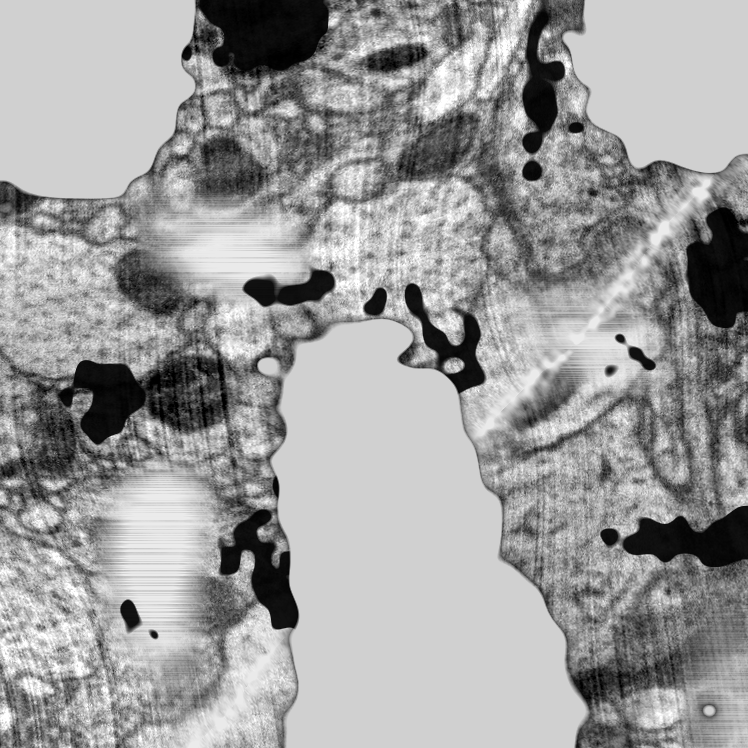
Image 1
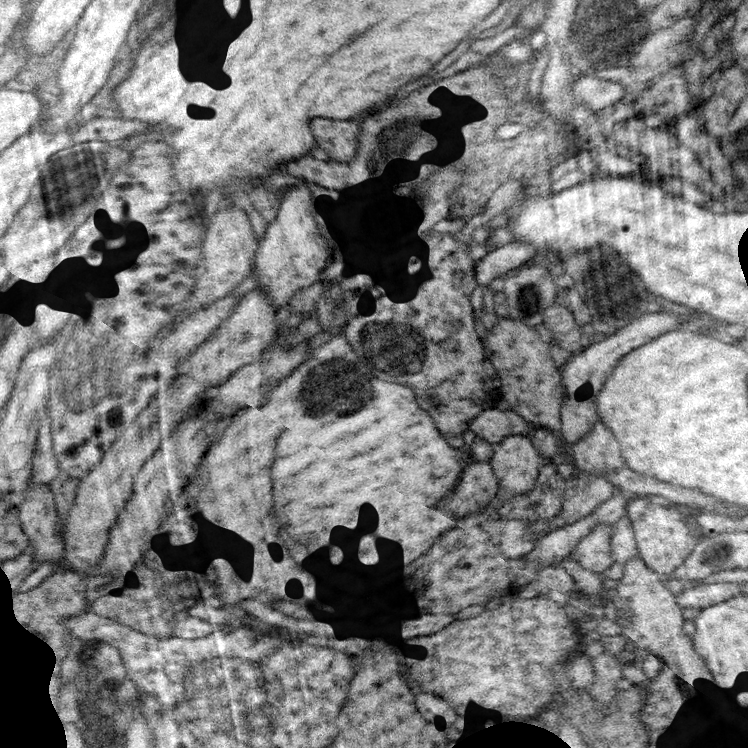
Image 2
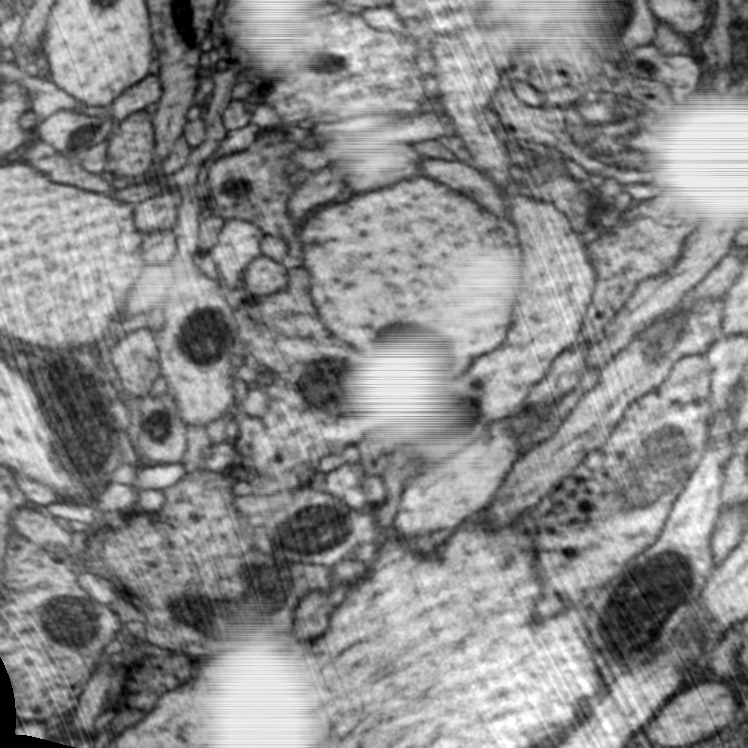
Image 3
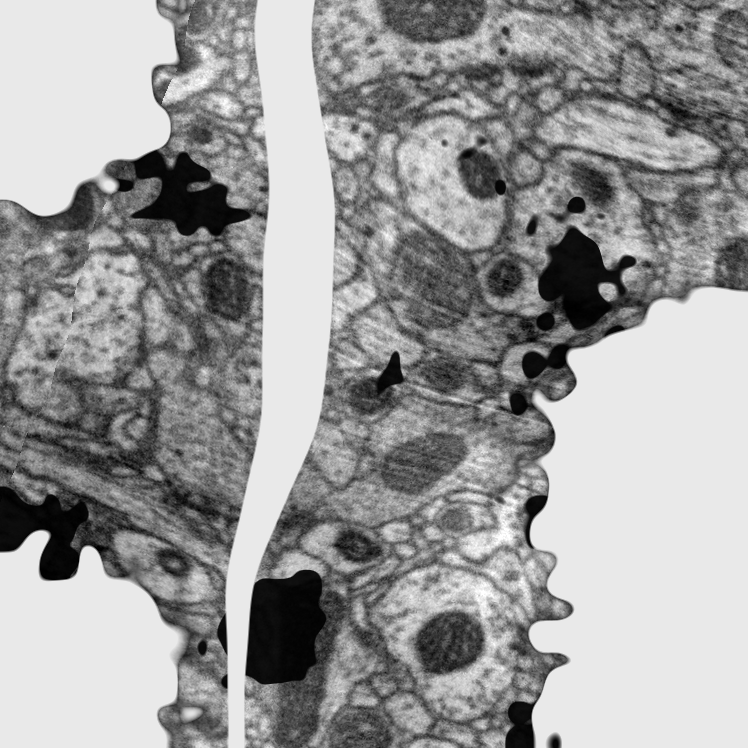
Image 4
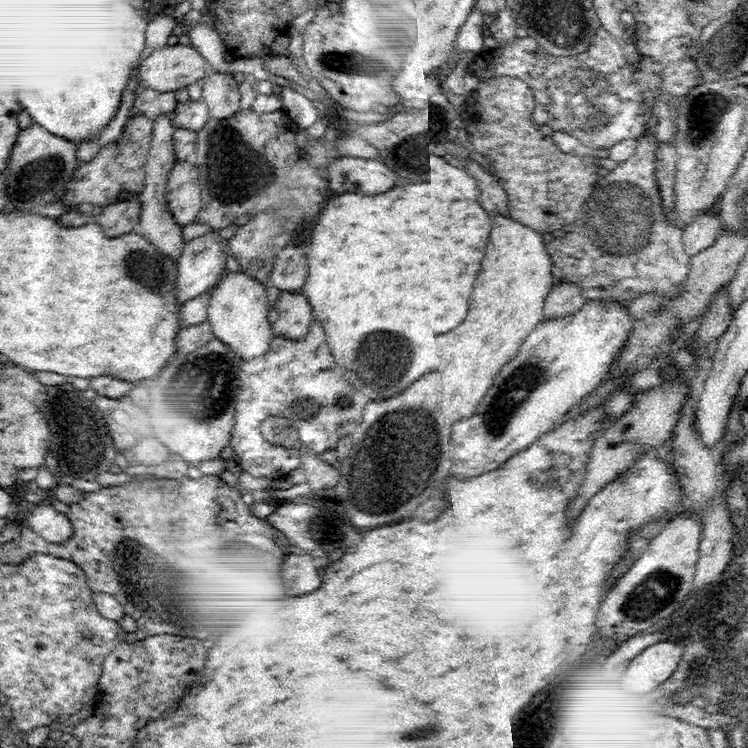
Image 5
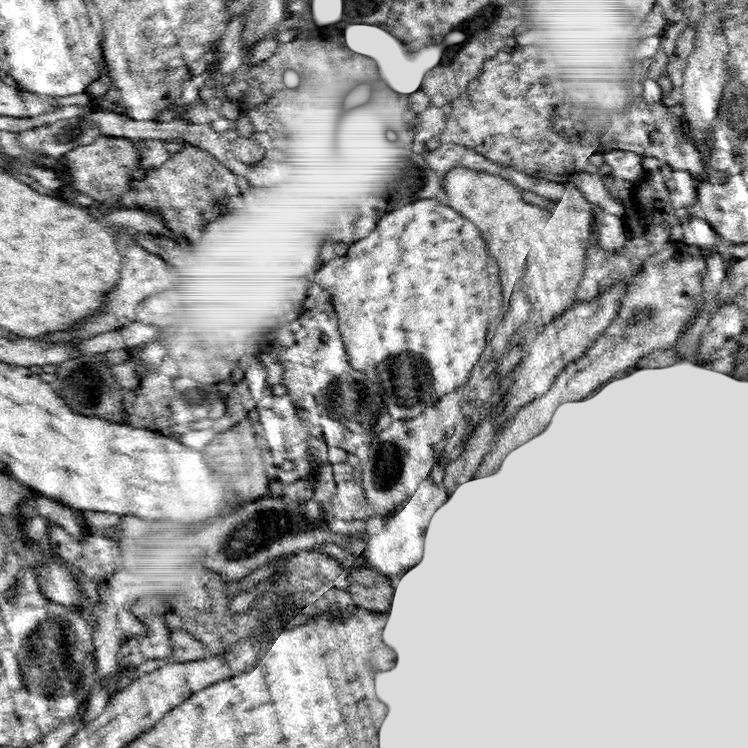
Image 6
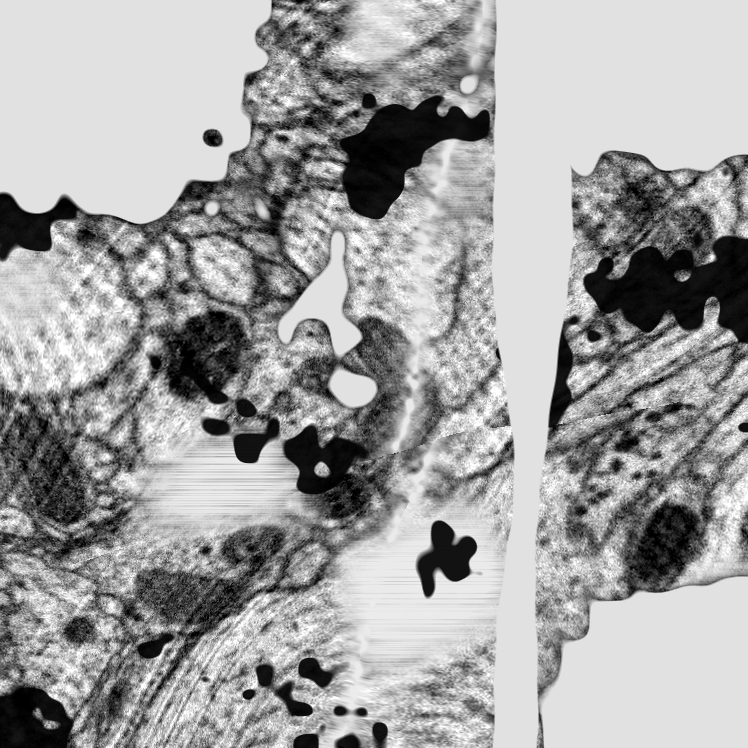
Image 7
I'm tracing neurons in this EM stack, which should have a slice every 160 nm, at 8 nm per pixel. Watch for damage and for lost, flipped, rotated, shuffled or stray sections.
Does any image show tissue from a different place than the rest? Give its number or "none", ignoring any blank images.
4

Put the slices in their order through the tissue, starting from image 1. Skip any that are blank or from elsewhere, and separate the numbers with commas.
1, 5, 7, 3, 2, 6

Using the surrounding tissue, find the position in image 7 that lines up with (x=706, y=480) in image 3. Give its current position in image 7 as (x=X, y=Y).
(x=734, y=436)

